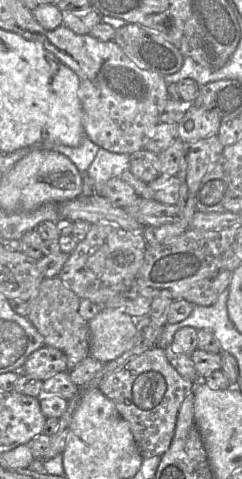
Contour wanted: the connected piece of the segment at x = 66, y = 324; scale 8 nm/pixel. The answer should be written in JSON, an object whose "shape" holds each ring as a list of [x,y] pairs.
{"shape":[[[59,276],[44,278],[37,296],[29,301],[27,318],[44,339],[45,346],[61,350],[67,359],[67,371],[73,370],[89,354],[89,324],[79,313],[80,298]]]}

